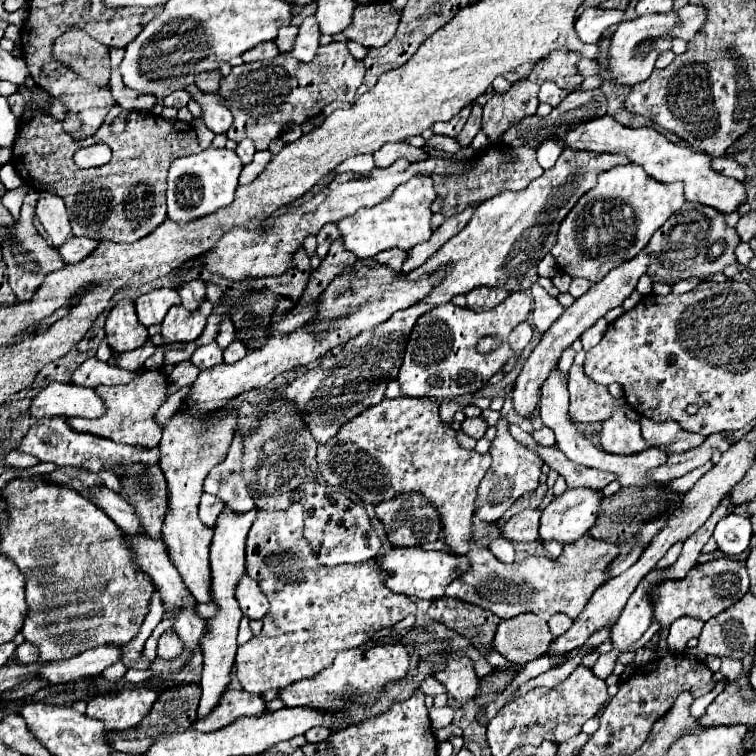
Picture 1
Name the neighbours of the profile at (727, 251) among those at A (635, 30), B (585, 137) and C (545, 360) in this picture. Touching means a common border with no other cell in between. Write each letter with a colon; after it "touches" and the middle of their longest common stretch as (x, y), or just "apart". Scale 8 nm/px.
A: apart
B: touches (705, 205)
C: touches (648, 260)

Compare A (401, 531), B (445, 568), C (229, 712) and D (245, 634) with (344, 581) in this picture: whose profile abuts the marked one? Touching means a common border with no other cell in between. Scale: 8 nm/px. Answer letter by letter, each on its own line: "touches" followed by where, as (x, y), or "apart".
A: apart
B: touches (387, 586)
C: touches (251, 692)
D: touches (247, 641)

